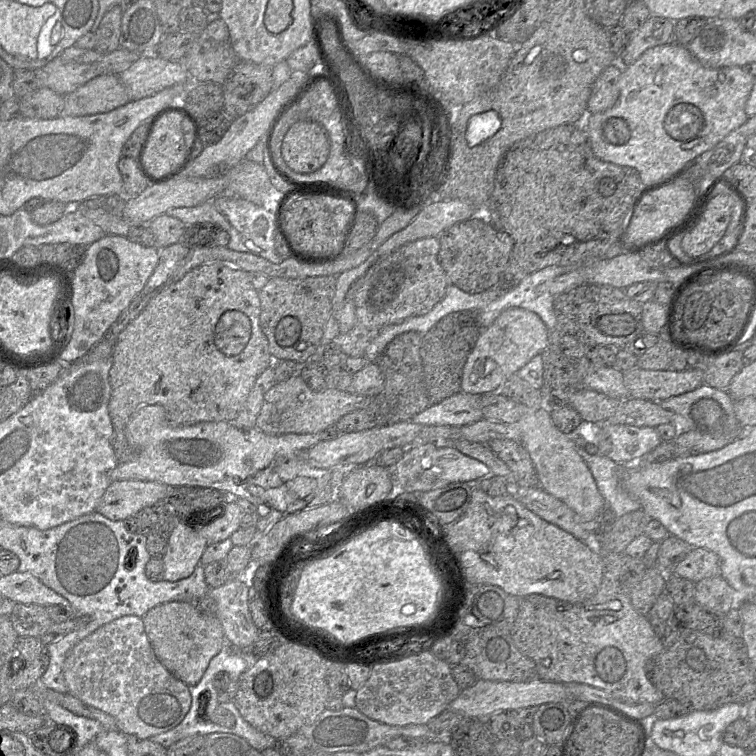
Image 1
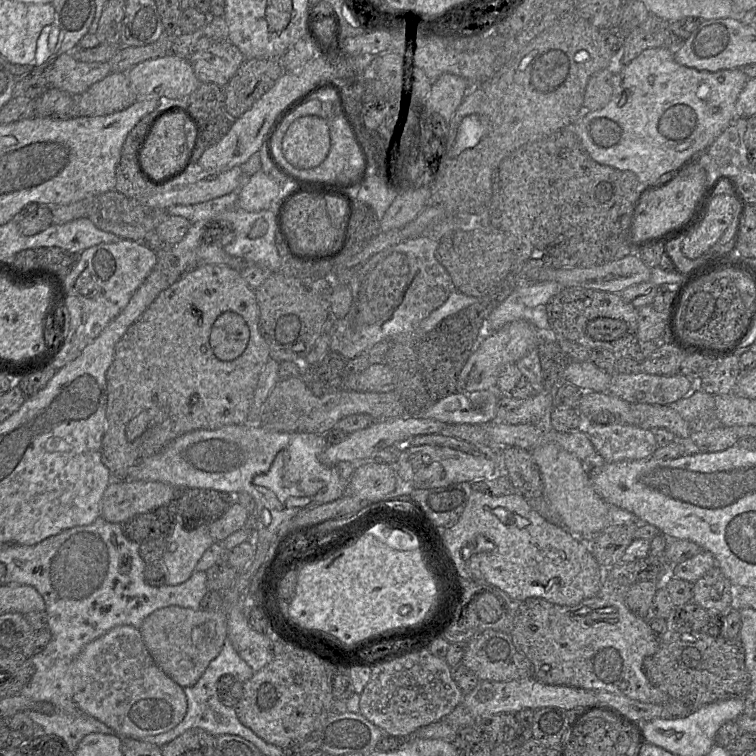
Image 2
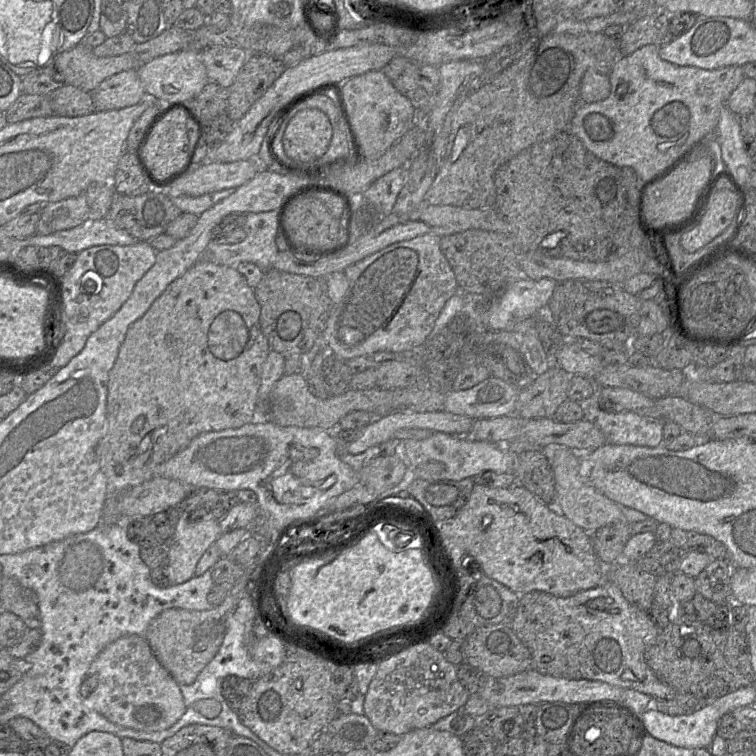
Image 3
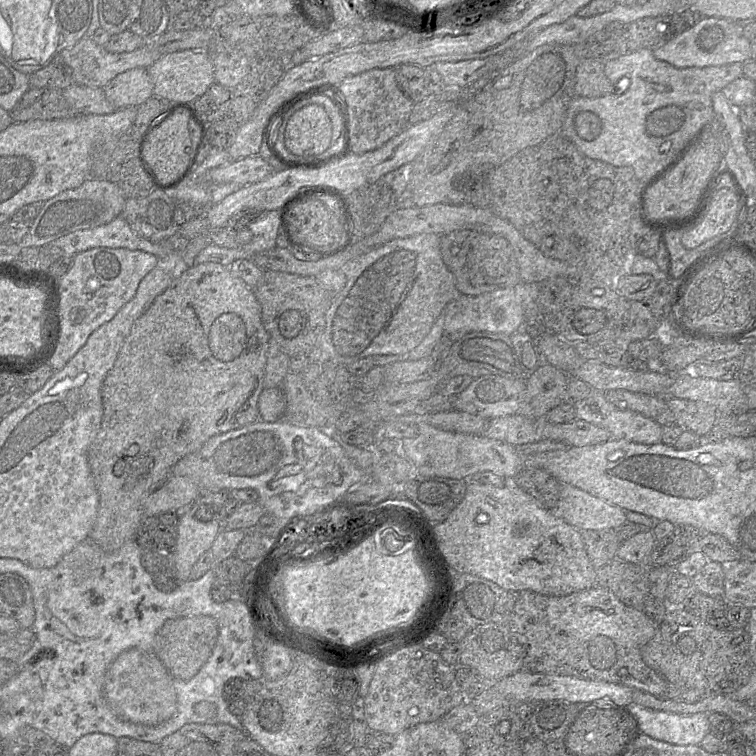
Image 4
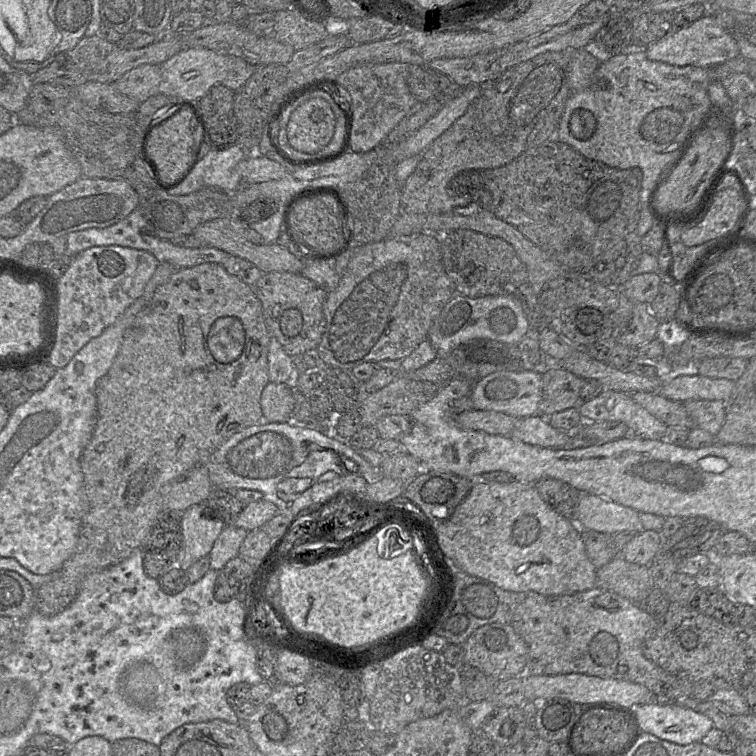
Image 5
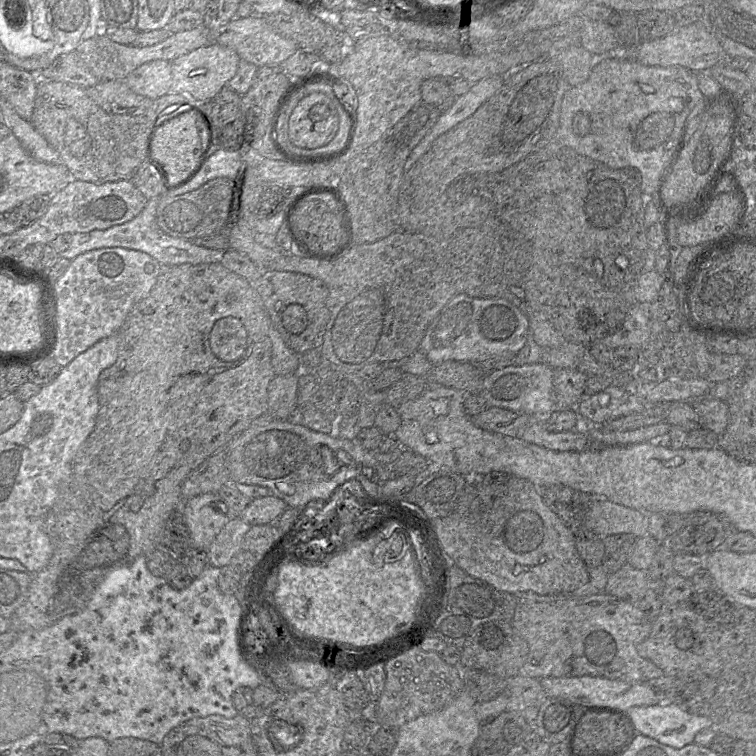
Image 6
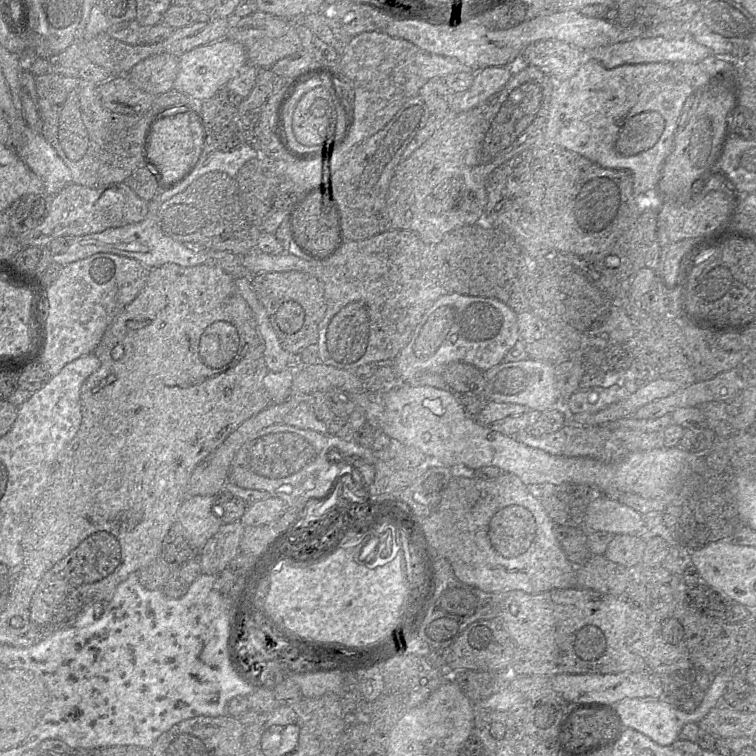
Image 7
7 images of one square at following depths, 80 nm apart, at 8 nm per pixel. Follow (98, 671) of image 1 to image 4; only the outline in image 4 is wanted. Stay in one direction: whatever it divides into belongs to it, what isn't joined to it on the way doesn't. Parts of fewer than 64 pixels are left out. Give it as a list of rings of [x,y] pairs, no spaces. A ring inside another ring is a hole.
[[[131,648],[122,652],[109,667],[104,693],[114,712],[136,724],[159,725],[170,719],[177,710],[177,695],[173,677],[154,652]]]

